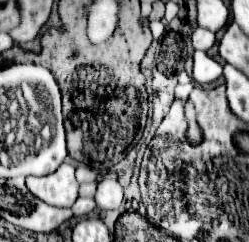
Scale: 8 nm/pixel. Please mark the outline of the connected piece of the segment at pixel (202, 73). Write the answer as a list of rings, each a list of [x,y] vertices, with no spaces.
[[[201,50],[193,54],[193,62],[193,78],[197,84],[213,84],[223,76],[223,66]]]

